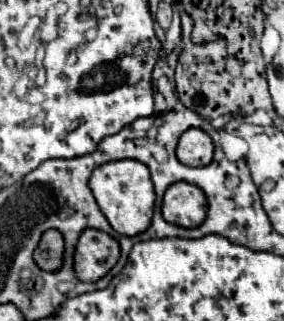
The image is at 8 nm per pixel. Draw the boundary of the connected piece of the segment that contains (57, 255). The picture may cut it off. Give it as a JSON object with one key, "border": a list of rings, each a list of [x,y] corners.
{"border":[[[49,229],[43,233],[35,253],[35,263],[43,269],[43,271],[55,271],[61,267],[61,259],[63,259],[63,235],[55,229]]]}

